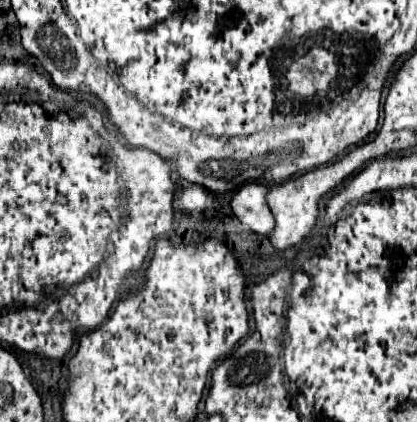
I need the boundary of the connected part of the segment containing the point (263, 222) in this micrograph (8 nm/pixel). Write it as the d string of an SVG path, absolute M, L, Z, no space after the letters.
M258 182L244 184L234 196L232 196L232 212L236 218L246 224L256 234L268 236L274 228L274 216L266 204L266 186Z

